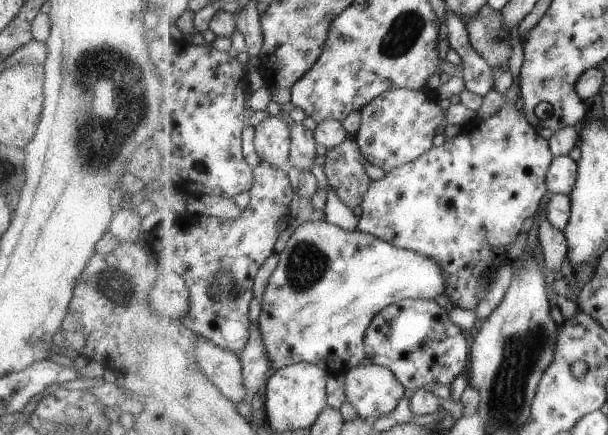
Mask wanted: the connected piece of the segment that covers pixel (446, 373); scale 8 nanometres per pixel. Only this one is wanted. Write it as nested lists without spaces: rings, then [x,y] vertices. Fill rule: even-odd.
[[[404,299],[384,308],[368,328],[366,346],[374,363],[390,368],[413,392],[434,382],[452,386],[464,370],[470,369],[473,350],[472,340],[464,334],[463,328],[452,322],[449,309],[434,299]]]

